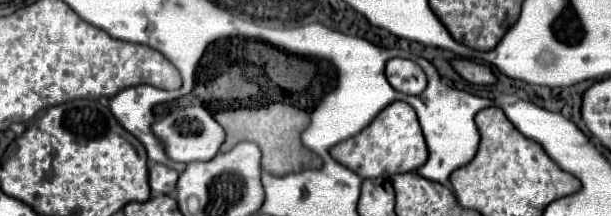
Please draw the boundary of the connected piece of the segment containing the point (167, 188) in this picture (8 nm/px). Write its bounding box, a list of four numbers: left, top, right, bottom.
[149,165,179,195]

